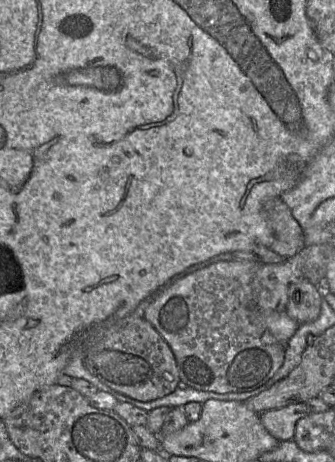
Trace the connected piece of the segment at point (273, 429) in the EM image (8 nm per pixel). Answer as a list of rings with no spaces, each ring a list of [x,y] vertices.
[[[297,403],[265,411],[259,416],[265,429],[280,442],[292,440],[297,421],[308,414],[306,403]]]

